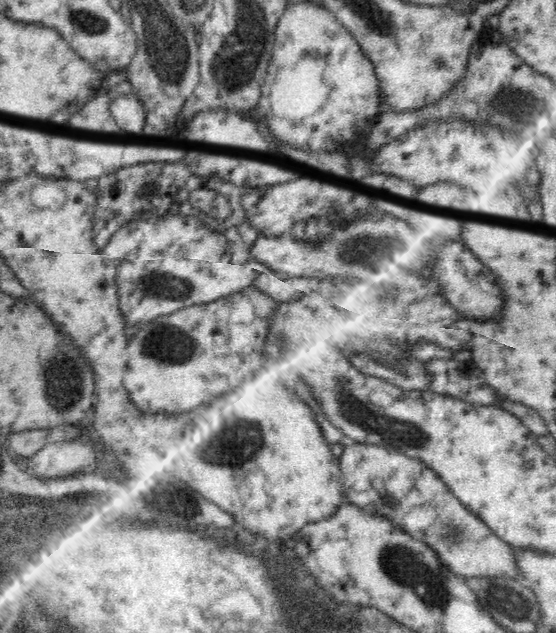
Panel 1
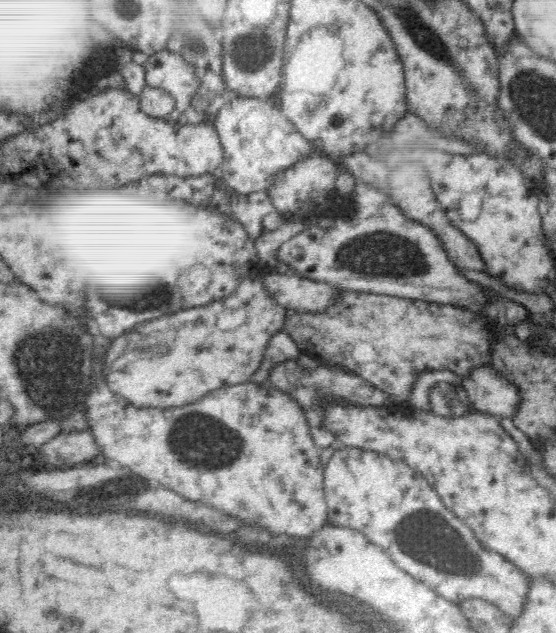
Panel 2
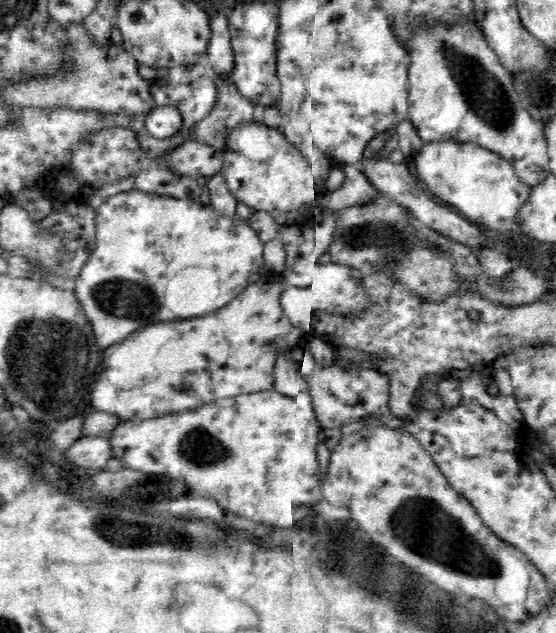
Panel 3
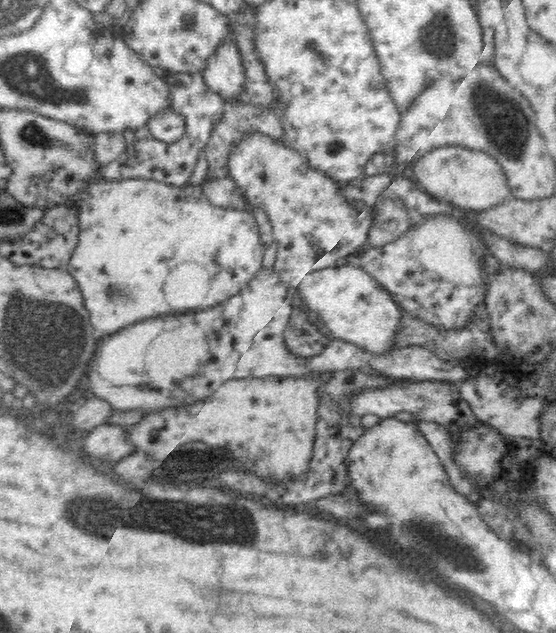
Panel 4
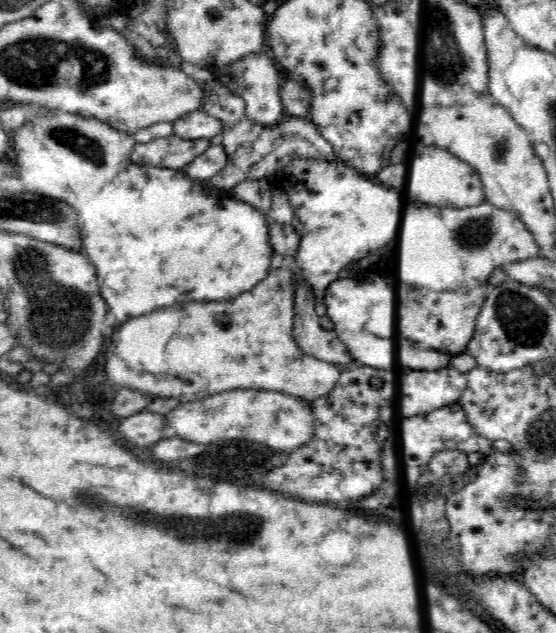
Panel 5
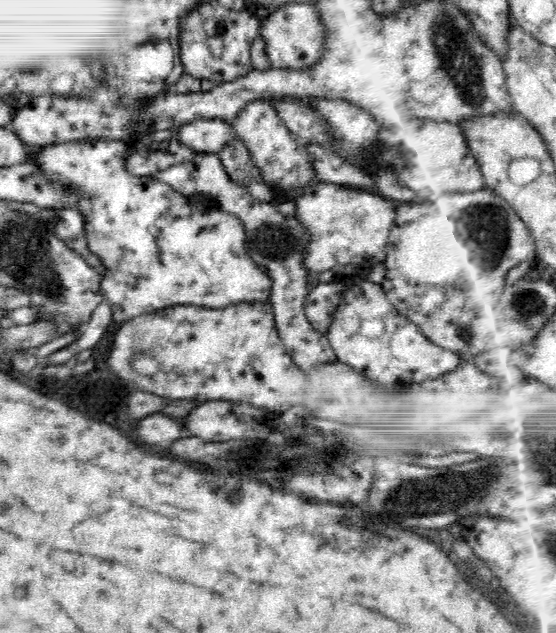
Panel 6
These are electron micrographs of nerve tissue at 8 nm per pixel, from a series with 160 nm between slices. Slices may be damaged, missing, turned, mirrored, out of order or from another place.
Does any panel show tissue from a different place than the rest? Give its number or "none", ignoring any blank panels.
none

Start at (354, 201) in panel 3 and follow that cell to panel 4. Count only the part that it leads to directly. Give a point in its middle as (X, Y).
(391, 222)

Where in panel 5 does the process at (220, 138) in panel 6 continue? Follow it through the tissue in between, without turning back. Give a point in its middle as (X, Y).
(199, 125)

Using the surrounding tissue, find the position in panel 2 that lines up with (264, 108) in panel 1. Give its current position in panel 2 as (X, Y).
(285, 88)

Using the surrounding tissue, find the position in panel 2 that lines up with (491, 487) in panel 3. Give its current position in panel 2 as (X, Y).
(491, 499)

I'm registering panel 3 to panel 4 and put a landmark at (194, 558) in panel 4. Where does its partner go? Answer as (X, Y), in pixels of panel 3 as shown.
(189, 577)

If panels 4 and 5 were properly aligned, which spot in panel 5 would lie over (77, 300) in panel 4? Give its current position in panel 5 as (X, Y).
(90, 293)

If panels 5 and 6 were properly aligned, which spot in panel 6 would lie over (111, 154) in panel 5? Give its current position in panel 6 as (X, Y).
(106, 161)

